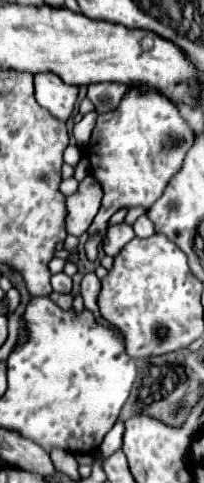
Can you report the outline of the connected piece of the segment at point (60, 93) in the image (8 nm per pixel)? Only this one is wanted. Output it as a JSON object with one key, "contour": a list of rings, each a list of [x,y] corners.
{"contour":[[[35,73],[35,99],[53,117],[67,121],[77,101],[77,87],[67,85],[55,73]]]}

